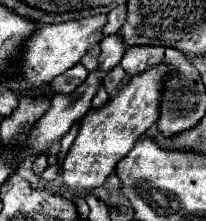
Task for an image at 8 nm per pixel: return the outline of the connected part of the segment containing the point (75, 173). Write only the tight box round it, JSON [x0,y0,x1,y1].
[63,66,167,194]

